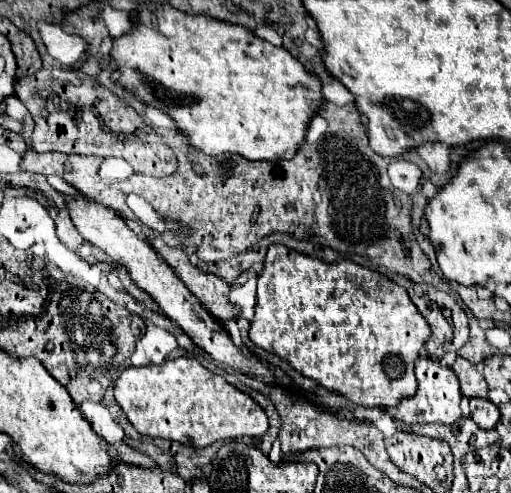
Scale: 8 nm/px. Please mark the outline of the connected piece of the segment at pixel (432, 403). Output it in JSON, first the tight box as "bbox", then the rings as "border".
{"bbox":[384,355,462,425],"border":[[[420,355],[416,359],[416,373],[418,373],[418,391],[412,397],[402,399],[396,407],[386,407],[384,411],[390,413],[394,419],[412,425],[412,423],[442,423],[452,425],[462,417],[460,411],[460,383],[456,373],[450,367],[442,367],[434,359],[428,359],[428,355]]]}

